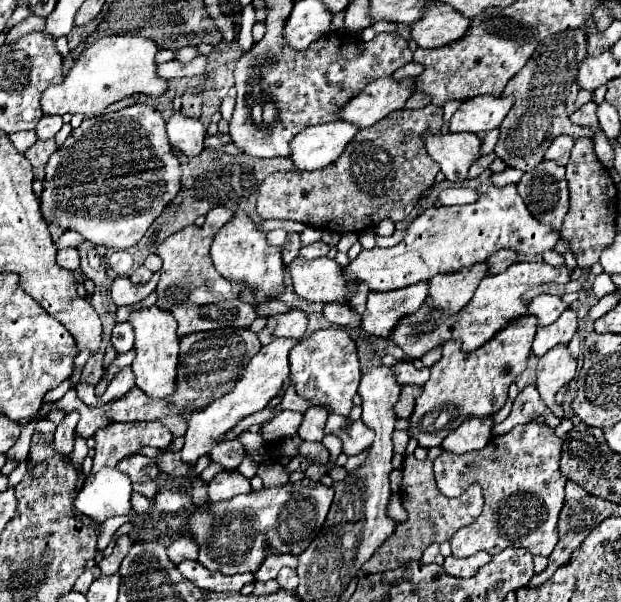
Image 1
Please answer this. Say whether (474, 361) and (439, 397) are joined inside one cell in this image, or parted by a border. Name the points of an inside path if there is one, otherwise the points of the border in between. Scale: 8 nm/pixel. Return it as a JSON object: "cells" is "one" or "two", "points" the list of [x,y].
{"cells":"one","points":[[462,376],[447,391]]}

